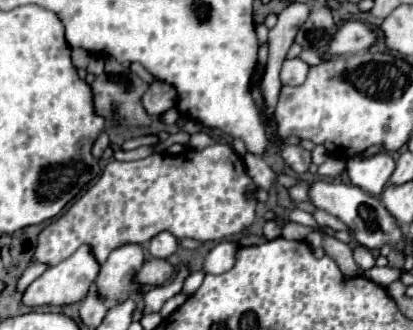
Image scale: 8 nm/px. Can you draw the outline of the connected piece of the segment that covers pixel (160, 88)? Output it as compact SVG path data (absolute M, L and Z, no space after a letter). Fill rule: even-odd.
M155 80L149 90L143 94L141 98L141 104L145 108L145 112L149 116L161 116L165 114L169 108L173 108L173 102L175 102L175 88L165 84L165 82L159 82Z

